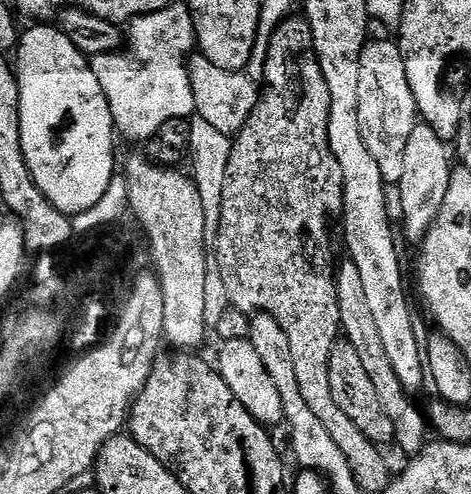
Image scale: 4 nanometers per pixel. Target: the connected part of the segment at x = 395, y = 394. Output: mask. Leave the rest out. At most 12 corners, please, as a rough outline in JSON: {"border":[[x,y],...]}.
{"border":[[339,262],[340,328],[392,421],[396,447],[413,457],[428,420],[392,373],[368,313],[360,269]]}

